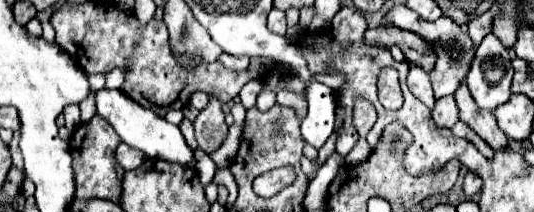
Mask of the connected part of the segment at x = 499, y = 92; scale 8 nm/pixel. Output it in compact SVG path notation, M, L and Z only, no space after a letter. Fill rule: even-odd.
M485 35L471 61L467 85L481 109L495 109L511 97L509 85L513 77L511 57L503 43L493 35Z

